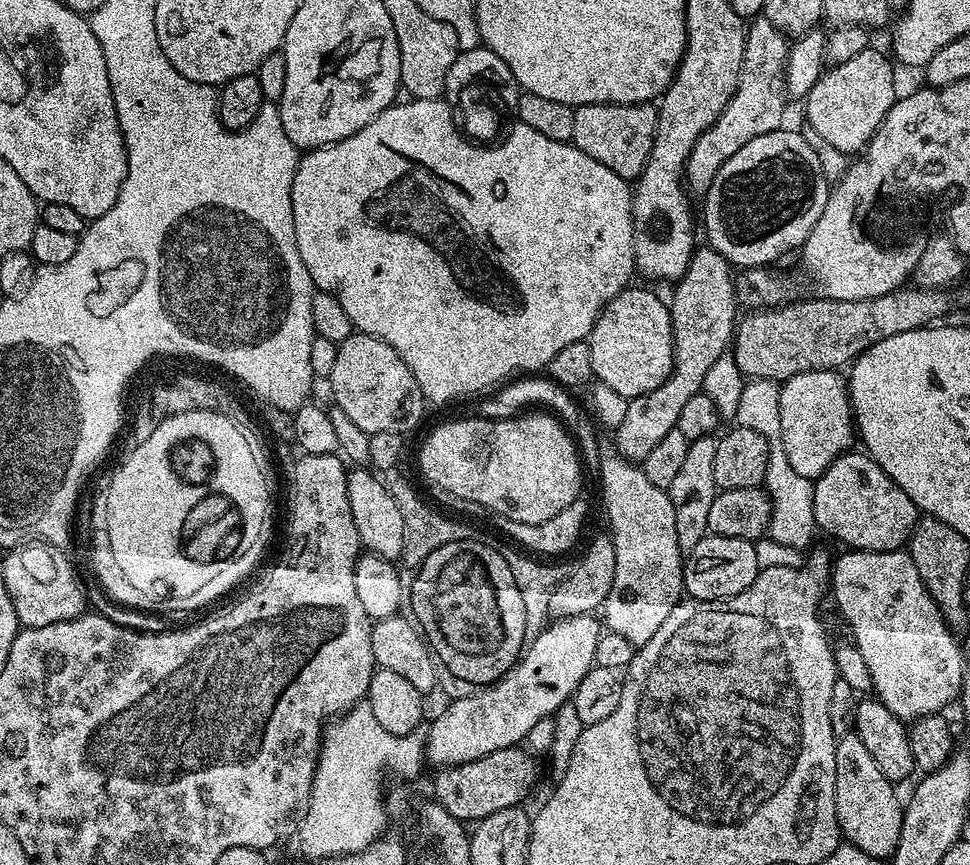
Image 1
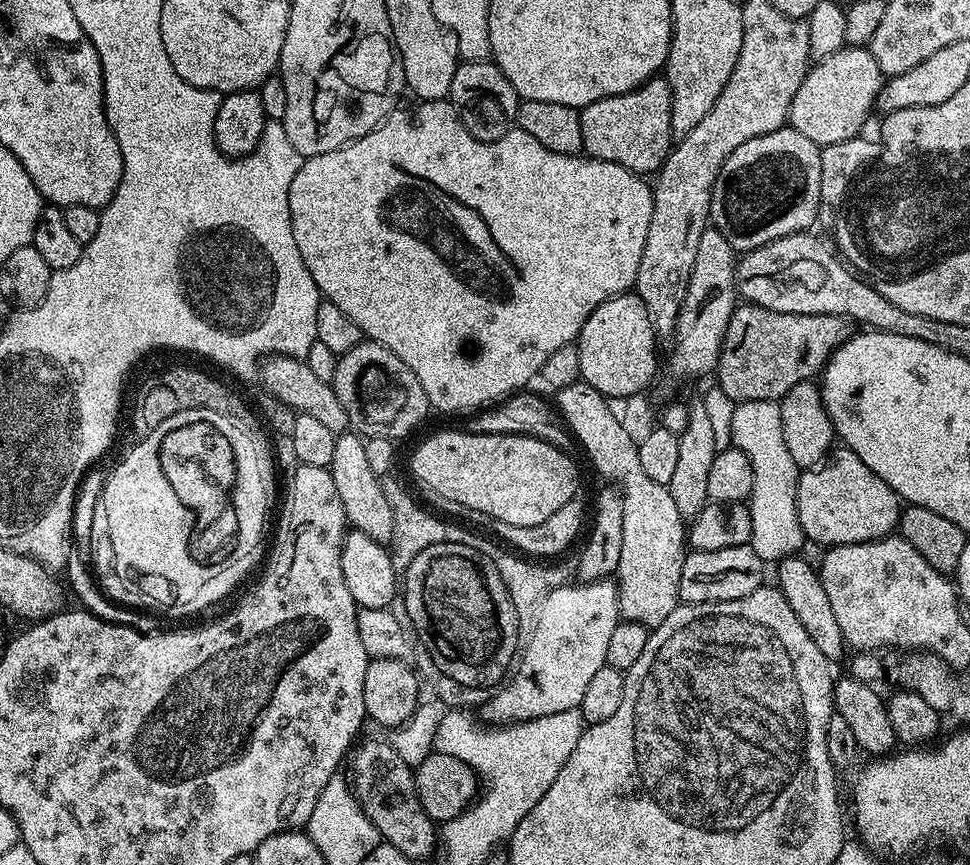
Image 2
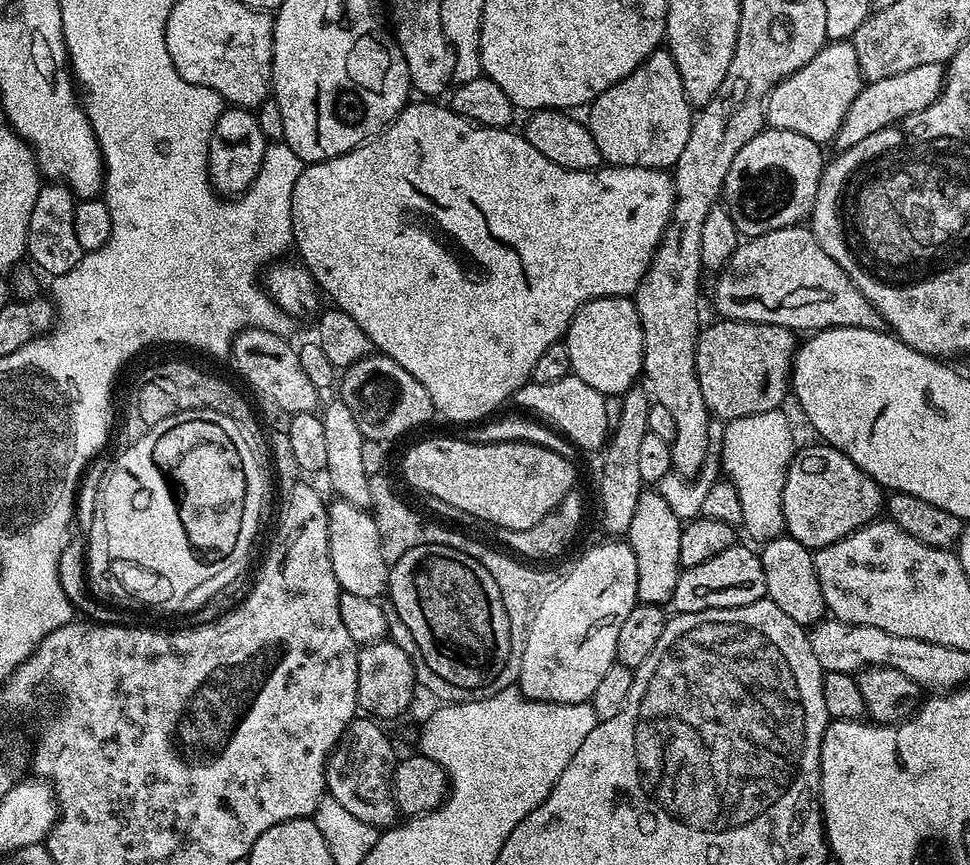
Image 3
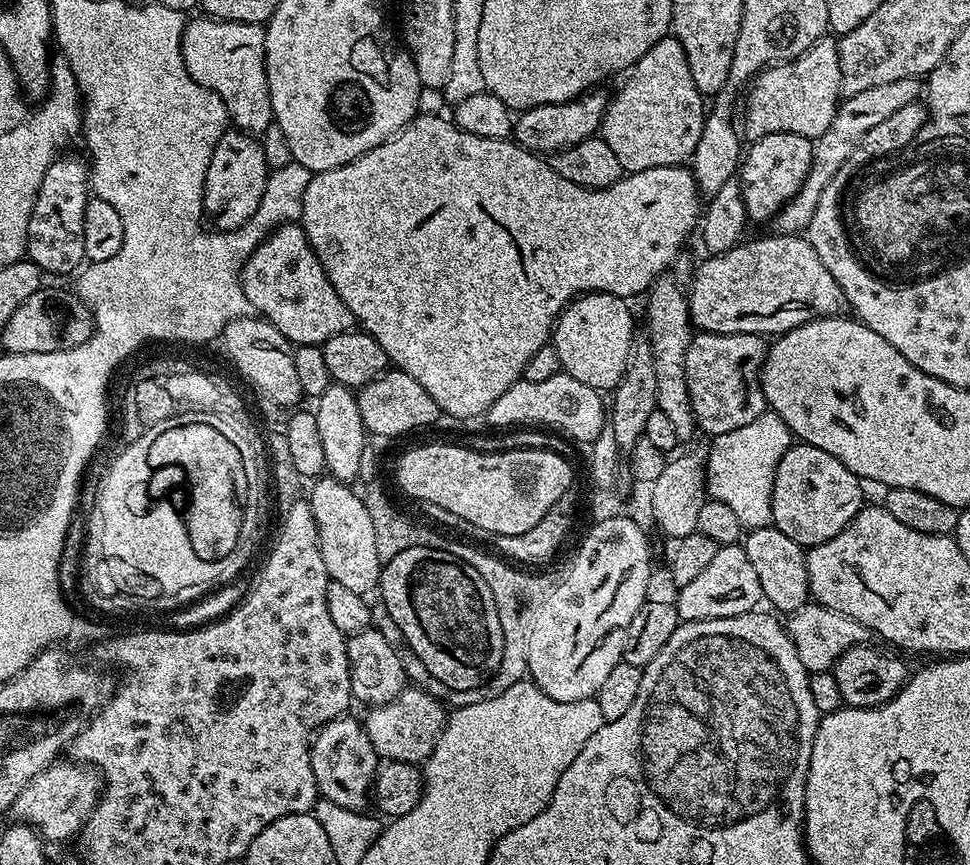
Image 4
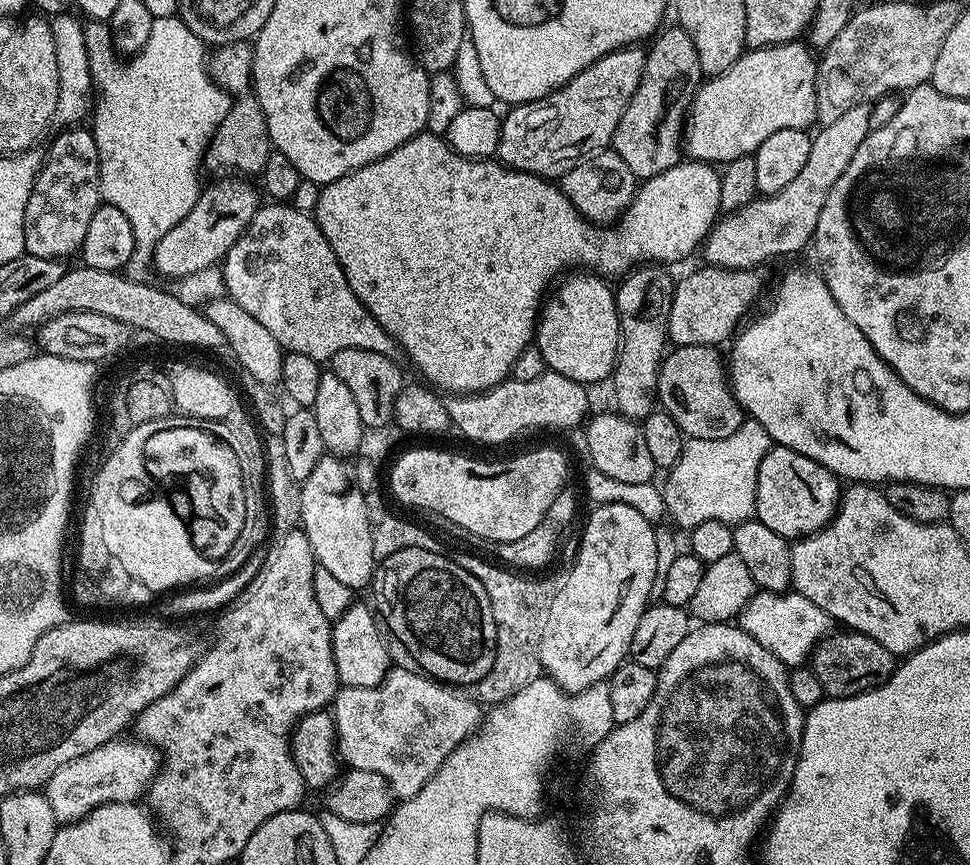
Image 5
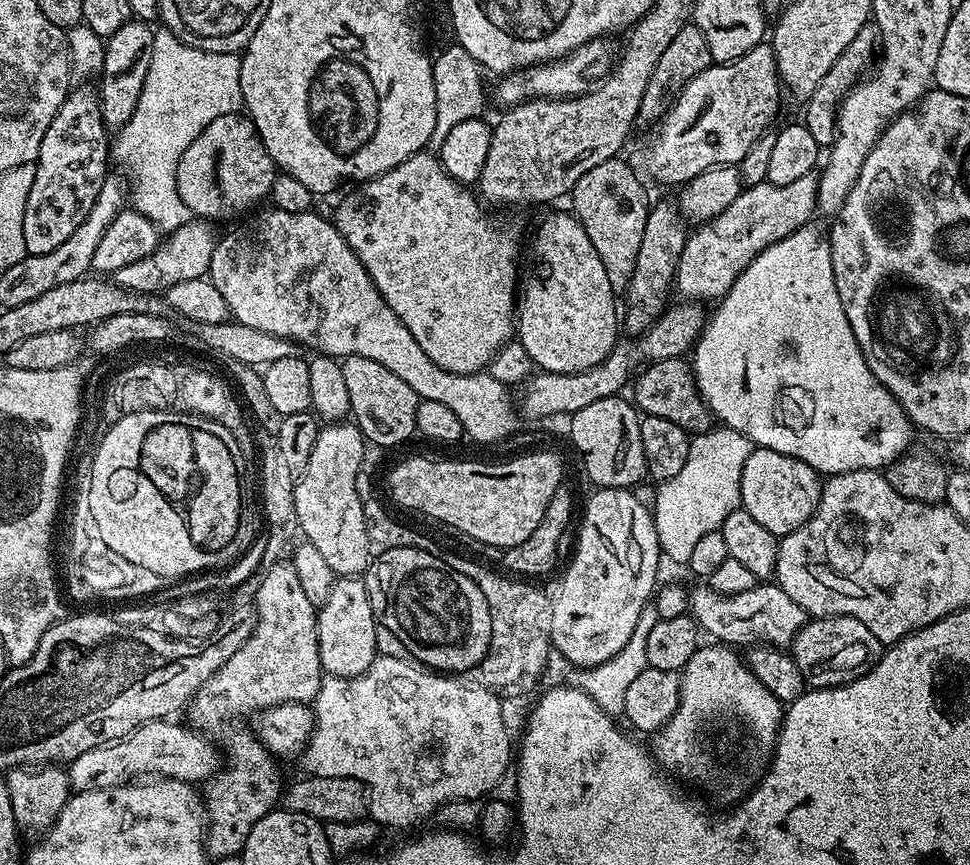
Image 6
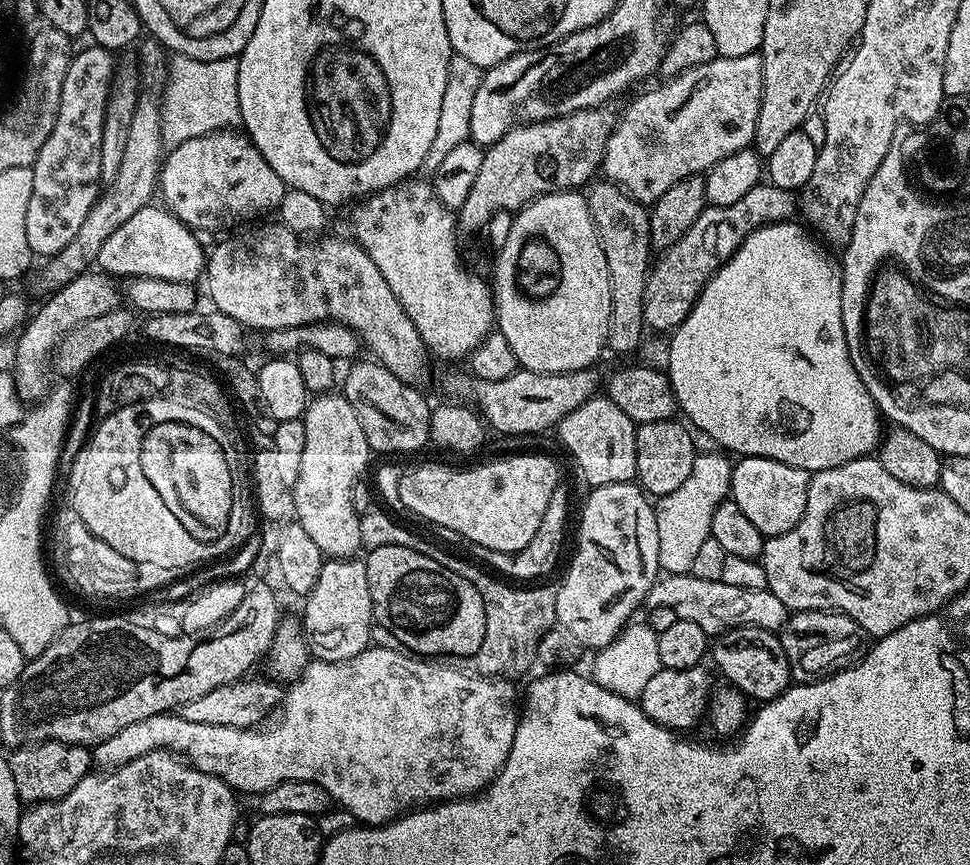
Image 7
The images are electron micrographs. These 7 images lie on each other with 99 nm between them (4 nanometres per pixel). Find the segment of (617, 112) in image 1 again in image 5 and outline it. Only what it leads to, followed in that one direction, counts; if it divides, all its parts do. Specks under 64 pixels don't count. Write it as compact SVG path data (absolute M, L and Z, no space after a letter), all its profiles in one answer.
M678 26L667 28L651 41L652 48L647 49L648 58L642 70L642 82L638 90L634 90L634 98L630 98L630 106L626 106L622 122L618 122L618 130L614 130L611 143L622 162L630 166L630 170L640 182L681 163L686 121L692 107L692 99L702 83L694 38L690 38L690 34L686 34L686 30Z

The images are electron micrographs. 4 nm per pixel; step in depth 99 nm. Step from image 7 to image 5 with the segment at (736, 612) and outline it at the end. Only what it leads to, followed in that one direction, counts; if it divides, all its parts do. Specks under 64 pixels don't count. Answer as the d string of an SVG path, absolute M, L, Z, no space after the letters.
M760 590L740 611L738 624L746 630L746 634L750 634L750 638L754 638L754 642L766 646L766 650L770 650L774 658L778 658L785 668L791 670L809 663L816 645L829 635L834 621L826 614L826 610L822 610L822 606L814 606L814 602L810 602L810 598L806 598L801 592L789 590L782 593Z

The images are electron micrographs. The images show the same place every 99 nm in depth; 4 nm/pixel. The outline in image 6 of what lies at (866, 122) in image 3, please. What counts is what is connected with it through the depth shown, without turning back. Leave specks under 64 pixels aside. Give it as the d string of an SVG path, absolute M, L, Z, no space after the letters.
M815 171L802 174L798 182L789 182L786 186L762 183L749 184L718 214L707 222L701 223L697 232L693 231L684 243L682 254L676 267L677 293L681 292L688 302L719 301L726 295L742 270L774 242L782 242L794 230L806 226L817 215L818 176Z

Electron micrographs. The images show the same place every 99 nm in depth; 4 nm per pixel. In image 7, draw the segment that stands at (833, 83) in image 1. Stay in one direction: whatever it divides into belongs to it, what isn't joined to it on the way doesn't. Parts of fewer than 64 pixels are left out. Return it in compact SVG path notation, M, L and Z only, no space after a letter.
M759 52L742 54L738 58L717 55L716 59L705 64L699 64L697 68L688 68L678 76L665 79L663 83L661 88L652 88L649 92L642 93L625 112L619 113L616 128L610 134L604 151L603 175L645 206L651 205L658 198L662 198L662 194L666 194L666 190L670 190L670 186L674 186L674 182L682 182L682 178L687 176L707 173L708 169L718 162L722 162L722 158L730 158L730 154L752 144L754 130L758 122L758 110L762 106L762 58Z

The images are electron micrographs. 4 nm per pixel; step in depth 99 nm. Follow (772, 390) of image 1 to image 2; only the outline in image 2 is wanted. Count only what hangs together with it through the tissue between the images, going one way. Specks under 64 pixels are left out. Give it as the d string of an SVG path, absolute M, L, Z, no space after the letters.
M774 400L739 402L730 422L731 447L742 450L750 458L750 470L754 470L752 495L747 501L752 539L750 547L765 562L779 562L795 556L806 544L802 526L798 522L798 478L802 469L790 458L786 438L782 438L782 410Z

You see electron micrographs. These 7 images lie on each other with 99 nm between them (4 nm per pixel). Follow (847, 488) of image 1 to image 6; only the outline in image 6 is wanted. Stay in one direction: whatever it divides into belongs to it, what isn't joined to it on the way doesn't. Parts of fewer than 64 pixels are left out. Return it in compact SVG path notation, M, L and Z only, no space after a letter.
M753 447L746 466L742 466L742 490L740 503L743 508L770 534L776 537L785 536L798 526L802 526L816 513L820 506L821 473L814 471L806 462L778 454L778 450L766 450Z

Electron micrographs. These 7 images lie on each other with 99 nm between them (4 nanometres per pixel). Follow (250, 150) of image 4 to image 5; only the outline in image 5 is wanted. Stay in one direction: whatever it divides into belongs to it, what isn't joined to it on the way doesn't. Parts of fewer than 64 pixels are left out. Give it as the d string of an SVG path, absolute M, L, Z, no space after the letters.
M236 183L240 184L212 184L209 188L207 185L194 202L194 210L190 210L190 214L186 214L182 222L166 230L166 234L162 234L152 252L151 267L156 267L173 282L179 282L198 270L219 265L230 246L238 242L254 214L262 207L261 193L248 185L251 183Z

